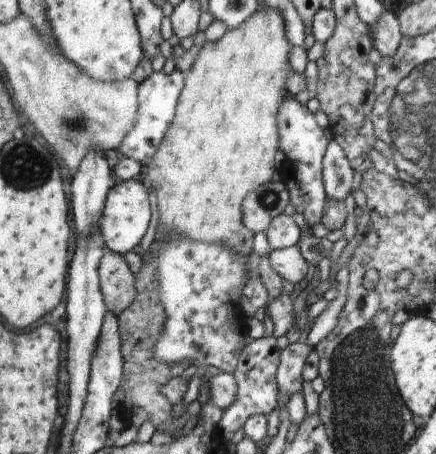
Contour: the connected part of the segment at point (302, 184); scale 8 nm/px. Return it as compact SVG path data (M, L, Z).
M287 95L280 103L276 117L278 117L278 135L280 135L278 148L284 153L285 160L290 161L290 165L294 167L294 180L286 181L286 189L291 194L291 204L294 205L297 213L304 215L306 223L314 227L322 222L324 205L326 205L322 161L329 141L324 135L324 129L316 123L315 115L292 96Z

